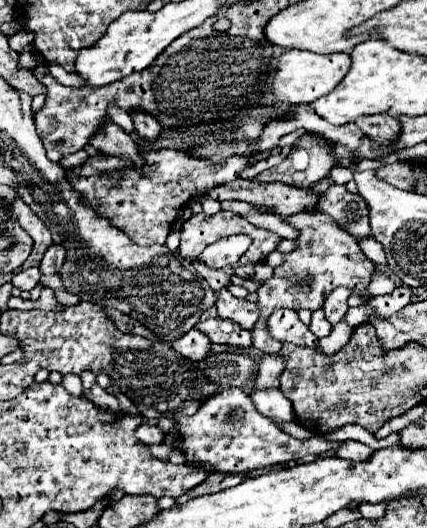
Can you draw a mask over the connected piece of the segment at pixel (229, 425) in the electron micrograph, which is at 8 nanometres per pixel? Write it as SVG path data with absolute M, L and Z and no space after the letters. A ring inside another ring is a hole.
M222 388L216 396L208 398L198 408L196 416L182 416L182 418L176 418L176 422L180 424L180 438L182 438L182 450L186 454L186 464L192 464L198 468L202 468L204 464L212 464L214 472L222 472L222 474L244 474L244 472L250 472L256 468L266 468L266 466L298 460L298 458L304 458L306 454L320 456L326 452L334 452L342 444L342 442L326 440L322 436L312 436L308 440L296 440L296 438L284 434L278 426L274 426L272 420L268 420L266 416L260 416L260 412L256 412L250 396L240 388Z

